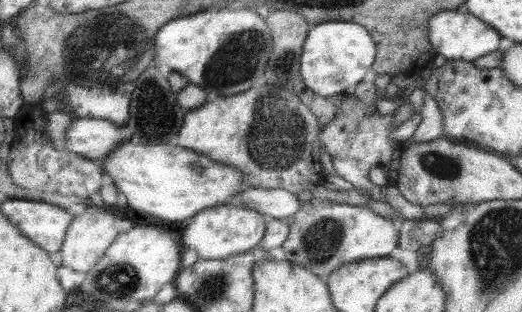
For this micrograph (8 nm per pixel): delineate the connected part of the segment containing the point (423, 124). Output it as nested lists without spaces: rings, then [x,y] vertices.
[[[425,93],[423,95],[421,120],[410,137],[411,141],[428,143],[442,138],[444,137],[442,126],[444,126],[442,112],[439,111],[436,99],[429,93]]]

